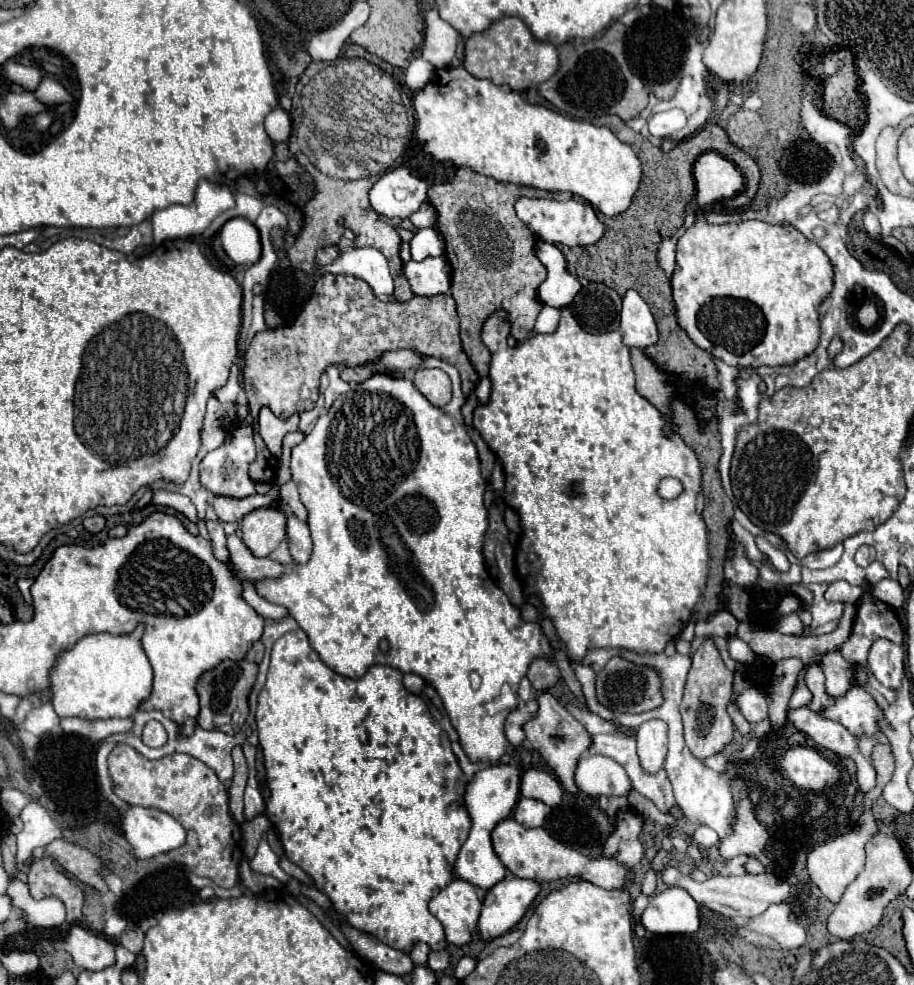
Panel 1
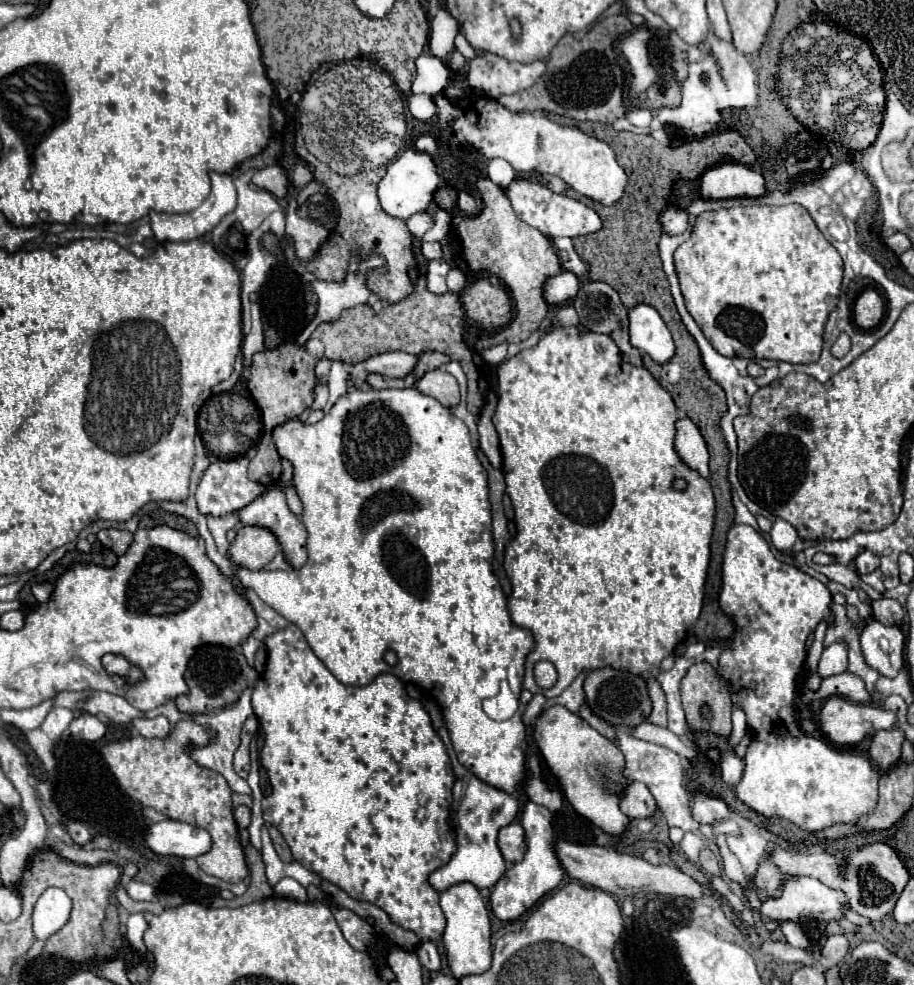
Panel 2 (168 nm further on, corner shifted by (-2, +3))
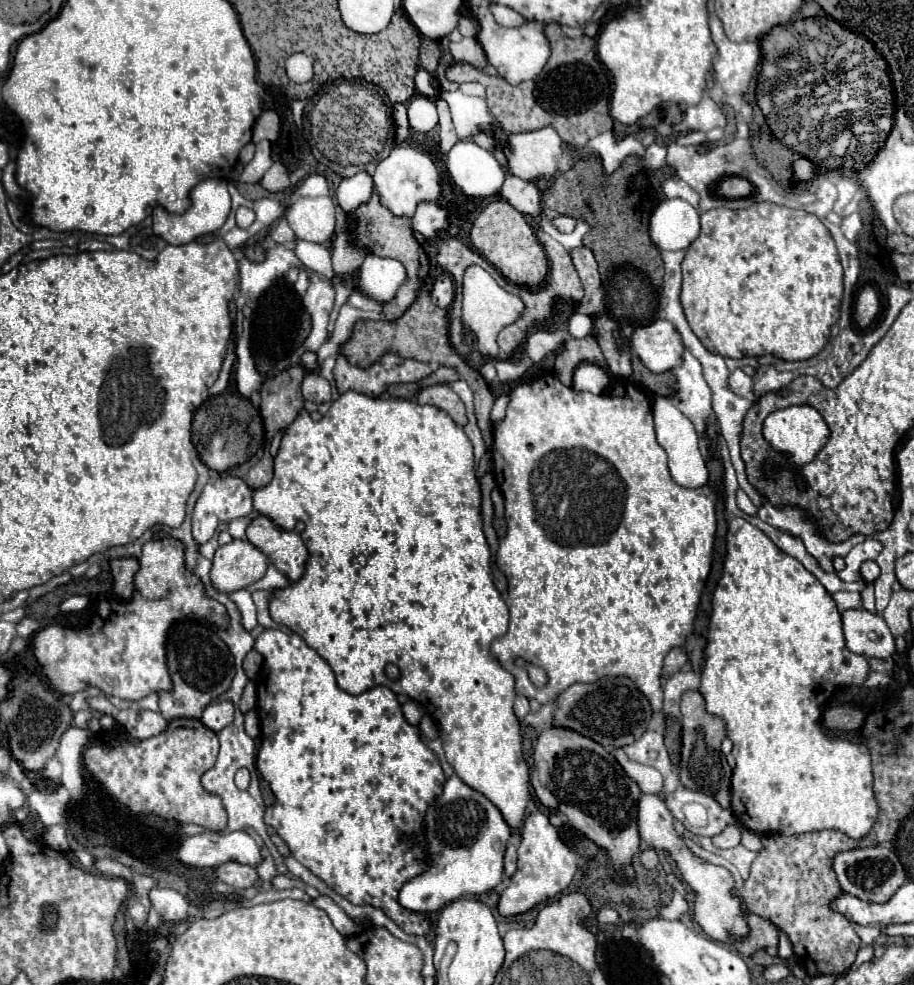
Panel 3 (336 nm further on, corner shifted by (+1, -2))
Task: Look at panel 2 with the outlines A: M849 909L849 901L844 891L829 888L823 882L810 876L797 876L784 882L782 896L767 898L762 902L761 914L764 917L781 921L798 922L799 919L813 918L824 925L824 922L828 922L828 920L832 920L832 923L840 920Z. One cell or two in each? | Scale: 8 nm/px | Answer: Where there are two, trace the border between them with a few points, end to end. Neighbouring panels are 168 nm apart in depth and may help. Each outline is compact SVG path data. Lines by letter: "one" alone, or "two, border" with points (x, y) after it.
A: one

